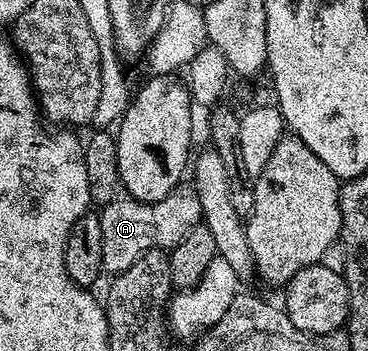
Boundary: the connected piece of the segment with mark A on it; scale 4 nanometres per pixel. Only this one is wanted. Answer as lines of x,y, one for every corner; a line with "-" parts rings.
177,186
169,196
153,204
131,198
117,198
99,209
102,222
103,271
108,274
125,272
143,252
171,250
191,228
201,223
200,200
195,187

